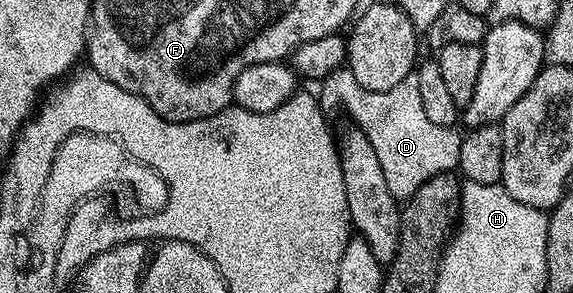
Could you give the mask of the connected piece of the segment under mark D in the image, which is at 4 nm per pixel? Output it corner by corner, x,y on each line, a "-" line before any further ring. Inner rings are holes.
341,67
325,77
320,88
318,100
321,108
329,112
345,110
353,120
352,123
370,141
378,155
386,185
398,201
408,200
422,183
429,181
434,175
453,172
459,168
463,136
453,126
439,127
427,118
415,72
402,79
390,91
378,93
363,88
350,70

